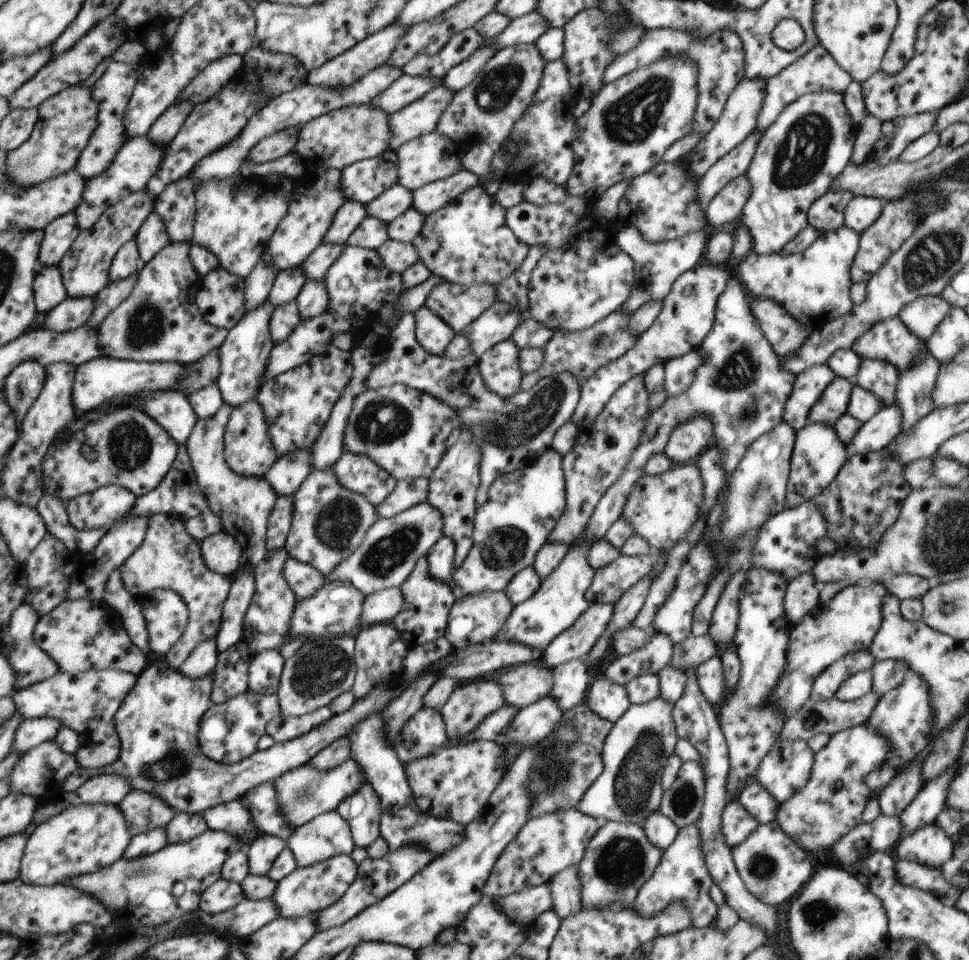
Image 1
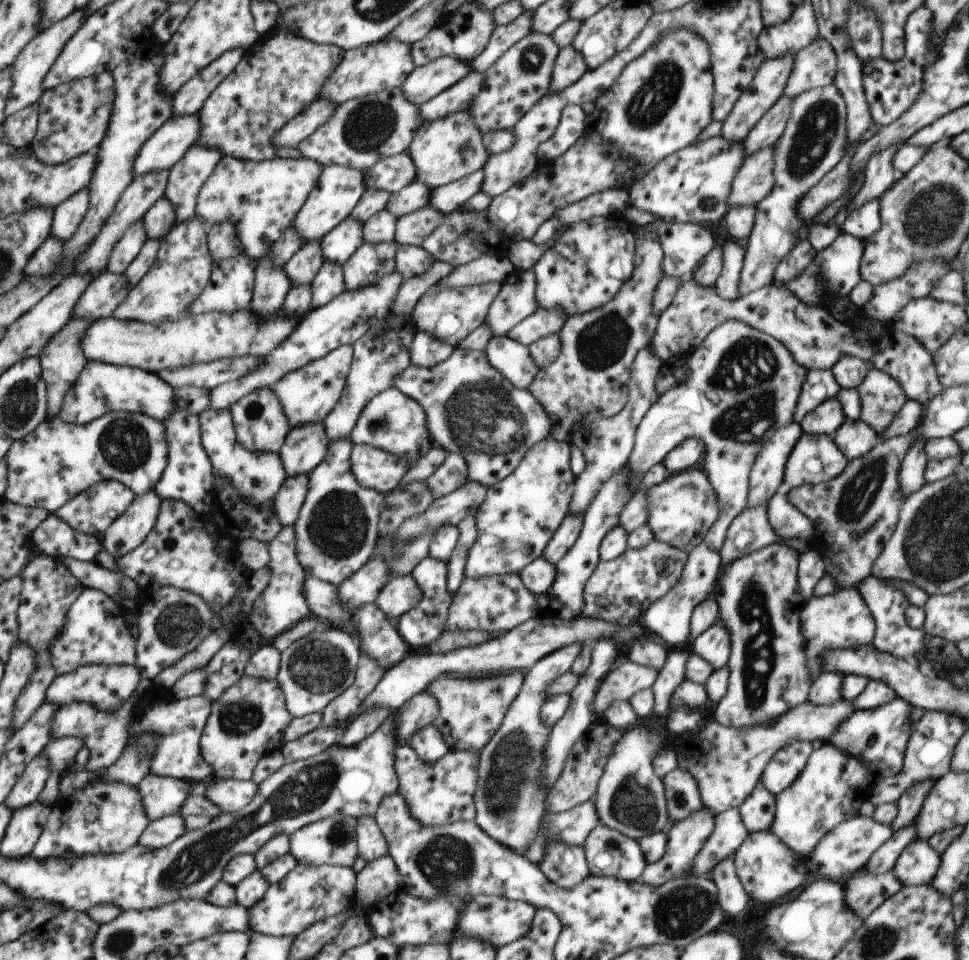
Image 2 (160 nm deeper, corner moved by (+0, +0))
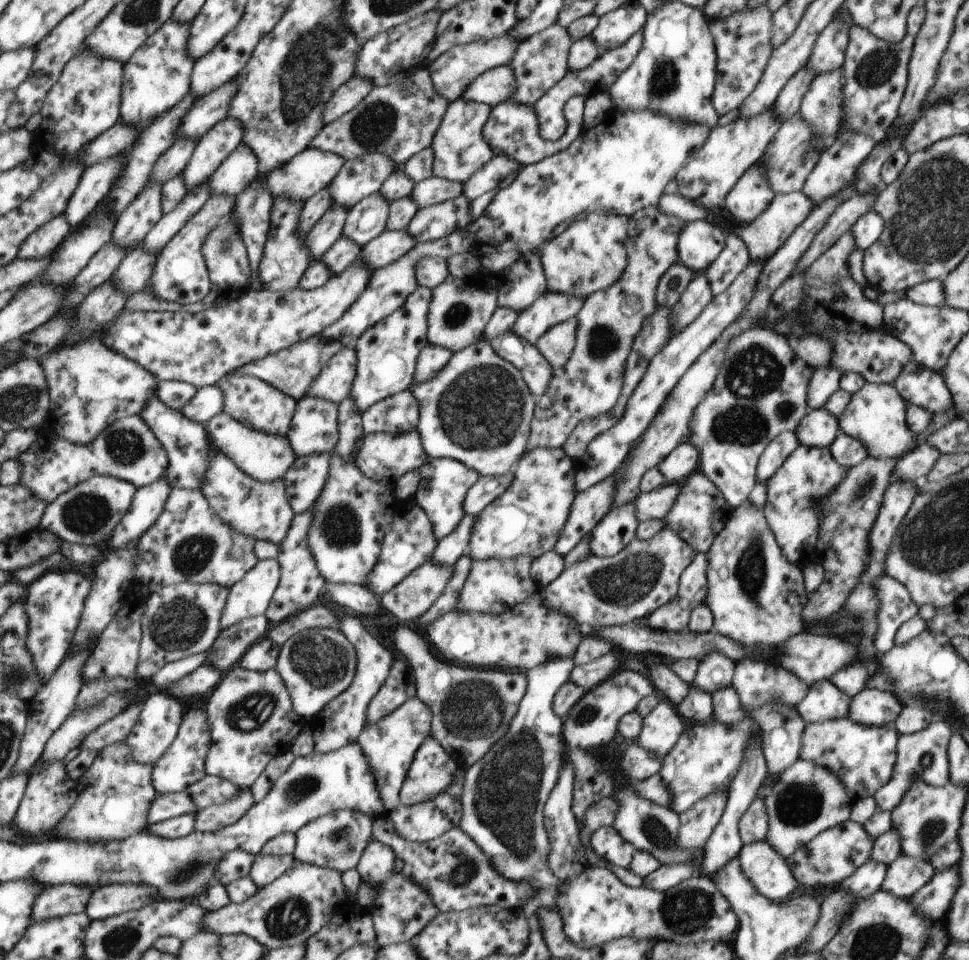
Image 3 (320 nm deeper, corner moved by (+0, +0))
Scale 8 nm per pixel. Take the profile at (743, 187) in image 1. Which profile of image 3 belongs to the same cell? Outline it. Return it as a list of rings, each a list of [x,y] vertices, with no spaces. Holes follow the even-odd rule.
[[[796,112],[792,118],[788,118],[784,124],[781,124],[776,136],[766,146],[766,150],[764,150],[764,154],[760,156],[758,162],[762,162],[766,166],[766,178],[768,178],[775,195],[803,190],[804,182],[806,182],[807,177],[814,170],[814,166],[819,160],[818,152],[810,154],[808,160],[804,156],[812,136],[814,136],[812,128],[808,124],[804,124],[804,118],[800,118],[800,113]]]

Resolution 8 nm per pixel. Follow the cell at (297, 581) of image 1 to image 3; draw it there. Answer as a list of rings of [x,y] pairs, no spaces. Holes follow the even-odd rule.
[[[344,613],[342,616],[338,616],[338,626],[339,631],[343,632],[344,636],[346,636],[346,640],[354,646],[357,653],[357,670],[350,687],[339,696],[336,696],[310,722],[314,744],[316,744],[314,751],[321,754],[346,747],[348,744],[358,740],[358,736],[360,736],[362,730],[365,728],[368,704],[388,679],[390,670],[395,662],[392,659],[390,650],[387,651],[364,628],[360,617],[356,618]]]

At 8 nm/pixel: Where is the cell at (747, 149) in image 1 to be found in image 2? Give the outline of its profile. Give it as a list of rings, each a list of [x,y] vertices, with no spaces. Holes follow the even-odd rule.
[[[782,95],[770,110],[755,124],[743,140],[745,156],[758,152],[758,149],[772,147],[784,134],[791,117],[794,97]]]

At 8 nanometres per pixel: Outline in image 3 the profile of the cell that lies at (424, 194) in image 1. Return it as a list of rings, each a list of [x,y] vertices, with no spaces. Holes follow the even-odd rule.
[[[494,155],[483,168],[480,168],[476,174],[470,176],[466,182],[462,183],[462,195],[473,201],[482,194],[490,192],[490,190],[496,190],[498,184],[506,176],[510,176],[516,170],[522,169],[522,164],[512,160],[512,158],[508,158],[508,156]]]

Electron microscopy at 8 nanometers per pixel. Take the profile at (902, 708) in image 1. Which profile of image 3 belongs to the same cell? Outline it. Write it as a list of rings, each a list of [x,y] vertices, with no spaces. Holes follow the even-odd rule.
[[[842,716],[818,723],[806,723],[802,734],[800,759],[828,768],[832,774],[836,774],[838,780],[846,784],[848,796],[860,800],[874,797],[876,790],[892,778],[898,760],[898,738],[900,734],[896,730],[895,722],[890,722],[888,726],[864,726],[850,720],[850,716]]]

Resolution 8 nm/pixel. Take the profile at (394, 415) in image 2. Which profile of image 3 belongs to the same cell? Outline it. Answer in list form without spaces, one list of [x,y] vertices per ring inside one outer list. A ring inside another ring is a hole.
[[[407,388],[386,396],[364,411],[361,421],[365,435],[378,432],[400,434],[417,429],[419,408],[416,398]]]

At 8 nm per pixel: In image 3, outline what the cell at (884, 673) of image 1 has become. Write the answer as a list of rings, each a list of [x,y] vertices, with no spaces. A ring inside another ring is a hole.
[[[866,688],[851,698],[848,716],[864,726],[888,726],[897,720],[903,708],[894,694],[878,688]]]

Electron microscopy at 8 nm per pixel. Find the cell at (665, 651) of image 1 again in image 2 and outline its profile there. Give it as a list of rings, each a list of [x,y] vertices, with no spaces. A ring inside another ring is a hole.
[[[629,662],[607,674],[596,691],[593,702],[593,723],[603,722],[604,711],[613,703],[628,701],[641,690],[650,689],[657,680],[658,671],[652,667]]]

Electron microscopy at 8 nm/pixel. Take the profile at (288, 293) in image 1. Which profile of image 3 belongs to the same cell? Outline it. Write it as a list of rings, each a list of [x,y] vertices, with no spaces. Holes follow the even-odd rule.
[[[342,206],[330,208],[306,234],[304,246],[308,246],[312,254],[310,265],[314,264],[314,261],[321,261],[324,254],[342,237],[348,212],[349,210],[344,210]]]

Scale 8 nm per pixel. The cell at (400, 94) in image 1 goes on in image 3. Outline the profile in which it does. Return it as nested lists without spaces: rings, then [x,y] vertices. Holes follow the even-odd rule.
[[[508,33],[496,38],[496,40],[462,44],[454,46],[450,51],[438,56],[425,69],[430,74],[430,82],[434,86],[434,92],[438,92],[444,100],[452,103],[460,99],[462,92],[468,88],[468,84],[472,84],[472,80],[476,80],[480,74],[484,74],[486,70],[510,64],[510,60],[512,60],[518,46],[520,46],[520,42]]]

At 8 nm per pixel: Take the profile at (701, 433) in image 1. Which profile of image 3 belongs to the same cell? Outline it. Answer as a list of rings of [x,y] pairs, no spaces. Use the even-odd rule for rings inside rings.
[[[686,442],[672,450],[657,468],[662,472],[665,483],[681,483],[699,469],[700,452],[694,445]]]

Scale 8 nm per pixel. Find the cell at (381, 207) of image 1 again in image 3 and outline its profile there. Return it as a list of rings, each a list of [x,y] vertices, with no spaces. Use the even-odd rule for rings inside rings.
[[[431,177],[414,184],[410,198],[425,208],[448,200],[454,200],[462,195],[462,183],[454,183],[439,177]]]

